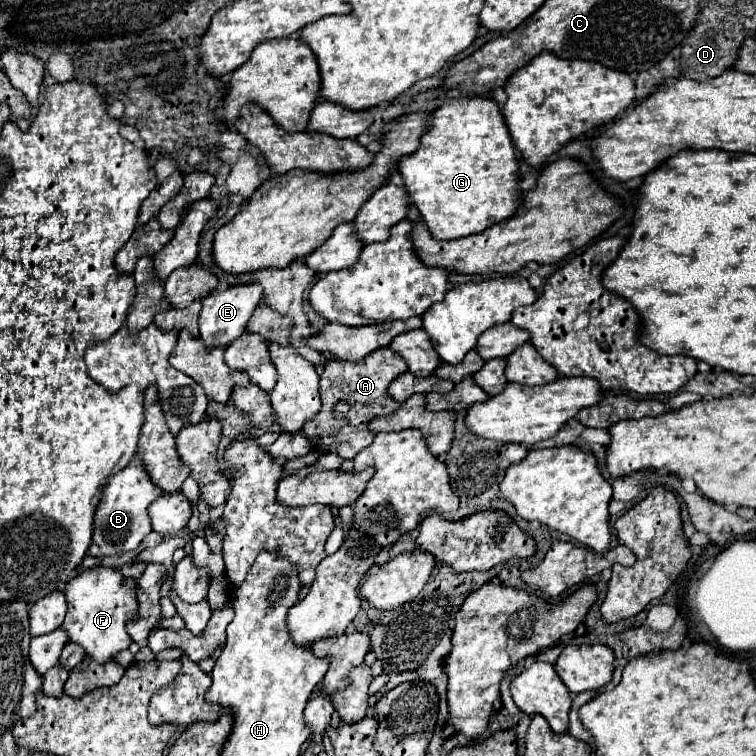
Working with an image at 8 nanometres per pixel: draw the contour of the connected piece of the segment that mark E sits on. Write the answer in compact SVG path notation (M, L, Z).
M234 286L224 292L212 292L210 296L206 296L202 300L202 310L200 310L200 318L198 318L200 340L204 342L204 346L208 350L218 348L218 346L226 348L234 340L238 340L244 334L252 312L260 304L260 298L262 298L260 286Z

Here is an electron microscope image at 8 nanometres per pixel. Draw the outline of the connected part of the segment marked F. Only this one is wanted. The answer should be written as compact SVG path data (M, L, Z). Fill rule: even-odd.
M92 568L72 578L66 586L68 612L60 626L66 632L68 642L82 646L84 654L98 664L104 664L120 650L126 650L132 644L126 624L138 614L136 590L136 580L124 578L116 568Z

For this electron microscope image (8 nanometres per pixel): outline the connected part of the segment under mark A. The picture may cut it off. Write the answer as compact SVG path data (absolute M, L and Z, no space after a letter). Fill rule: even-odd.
M380 348L380 350L372 352L368 358L360 360L360 362L328 360L328 364L324 366L324 372L320 376L322 410L312 420L308 420L304 424L304 434L310 440L310 444L314 446L314 450L334 452L342 458L354 458L360 450L364 450L374 438L374 434L368 432L368 428L366 428L368 420L372 420L374 416L392 414L394 410L400 408L400 404L394 402L386 394L386 388L394 378L398 378L406 370L408 370L406 362L396 352L392 352L390 348ZM338 400L346 400L352 406L348 416L342 418L342 420L336 420L332 416L332 406Z

